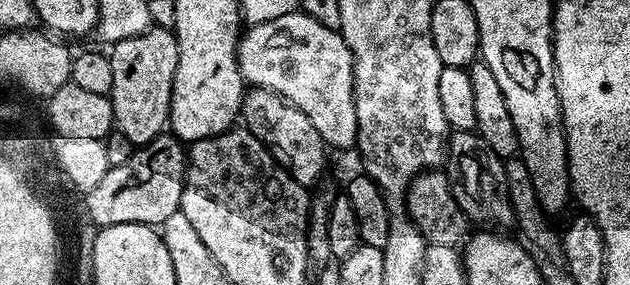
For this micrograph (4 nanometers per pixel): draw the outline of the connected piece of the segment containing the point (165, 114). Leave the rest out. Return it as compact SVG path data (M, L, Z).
M150 26L143 34L117 41L112 45L108 57L111 62L111 82L113 83L109 96L113 102L113 119L116 131L125 135L134 146L150 144L155 137L166 131L169 123L171 86L177 65L177 37L170 29Z

